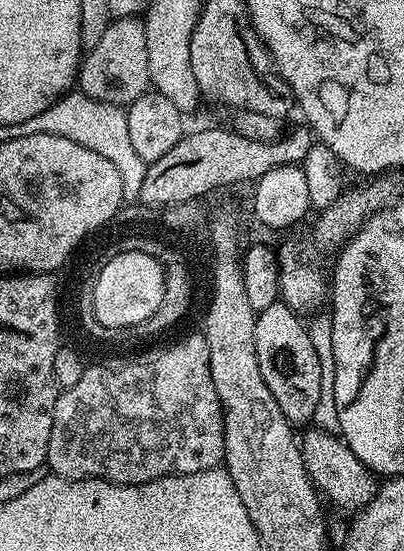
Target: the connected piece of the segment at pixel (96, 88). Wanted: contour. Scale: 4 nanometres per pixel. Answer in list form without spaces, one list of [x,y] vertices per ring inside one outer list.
[[[131,16],[111,20],[103,38],[84,53],[79,69],[79,88],[99,102],[122,106],[134,104],[144,92],[150,91],[144,19]]]

